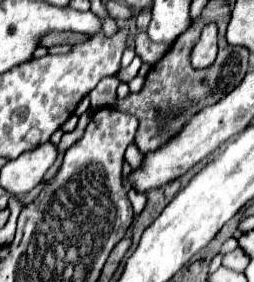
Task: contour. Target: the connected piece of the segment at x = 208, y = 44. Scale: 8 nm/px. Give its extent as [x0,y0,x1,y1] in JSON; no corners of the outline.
[191,23,217,69]

